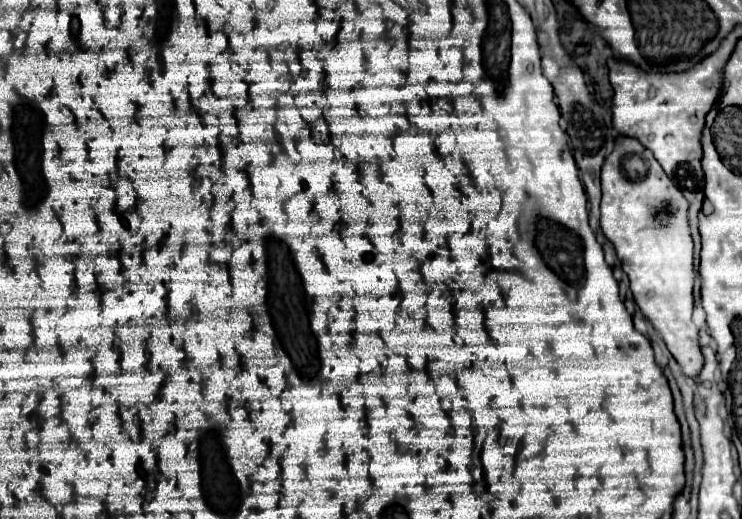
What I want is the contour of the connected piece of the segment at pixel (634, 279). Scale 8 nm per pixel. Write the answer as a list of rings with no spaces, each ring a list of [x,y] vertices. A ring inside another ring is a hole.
[[[617,138],[613,152],[607,156],[601,172],[601,230],[615,246],[615,252],[623,264],[631,280],[631,290],[637,306],[645,314],[645,318],[655,326],[655,330],[665,340],[669,352],[683,368],[683,374],[691,380],[697,380],[703,368],[703,354],[699,348],[699,328],[695,328],[691,314],[693,314],[693,238],[689,228],[689,204],[679,188],[671,182],[671,178],[663,172],[661,164],[655,156],[635,138]],[[671,206],[671,212],[663,212],[663,208]]]

